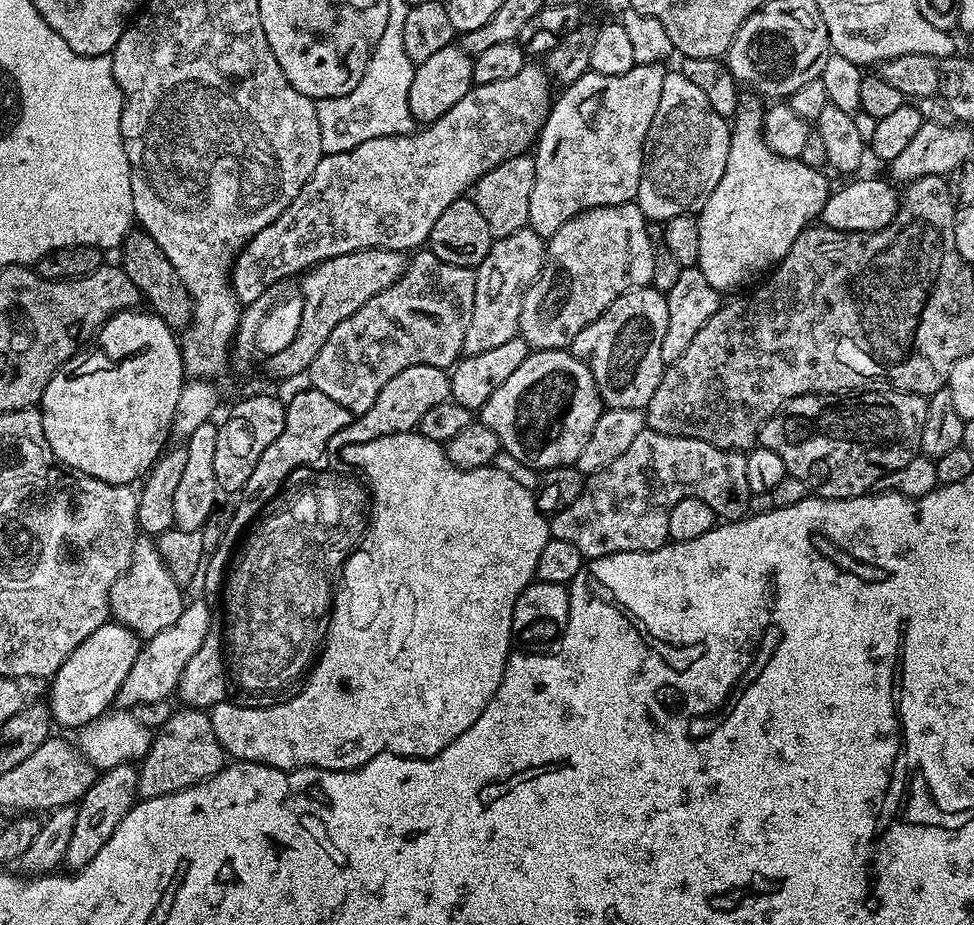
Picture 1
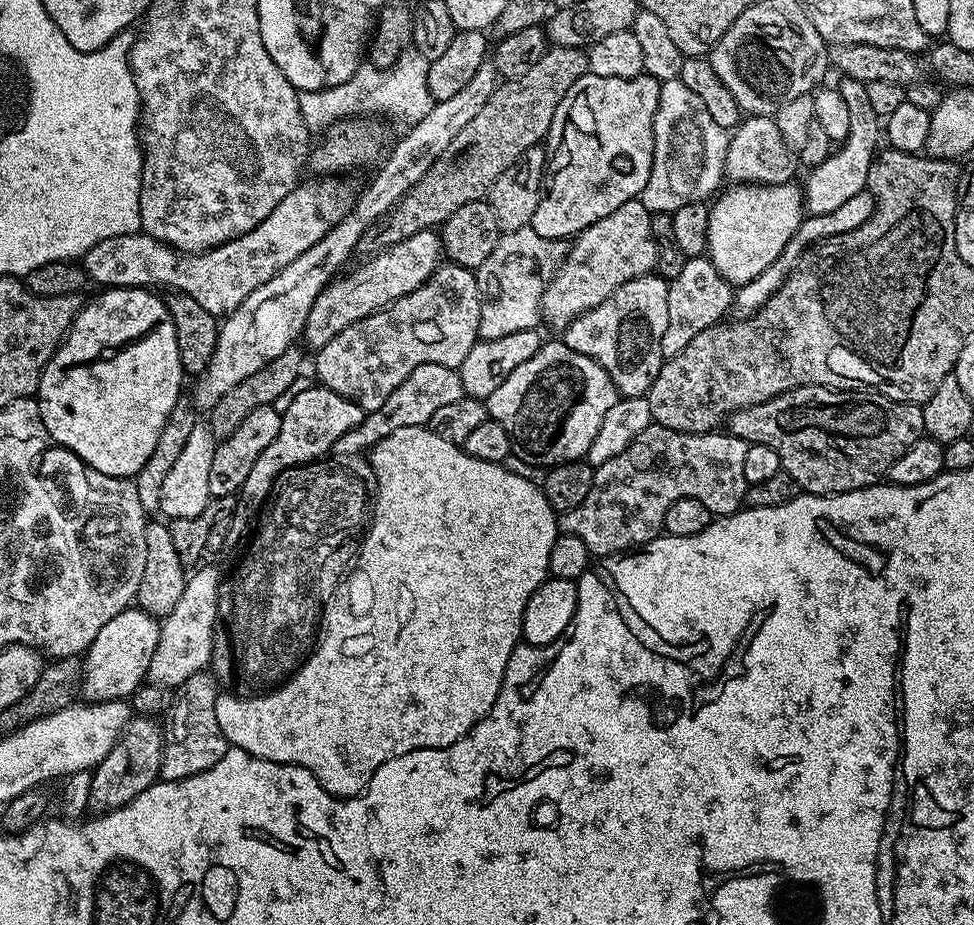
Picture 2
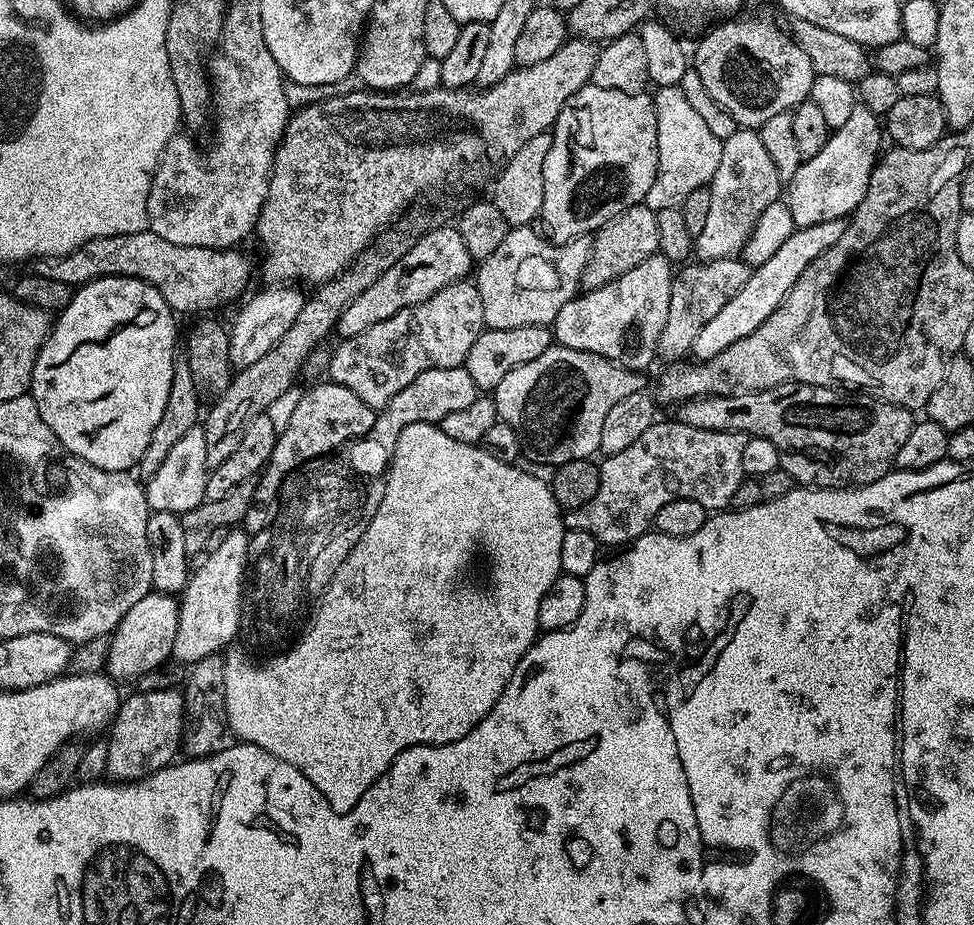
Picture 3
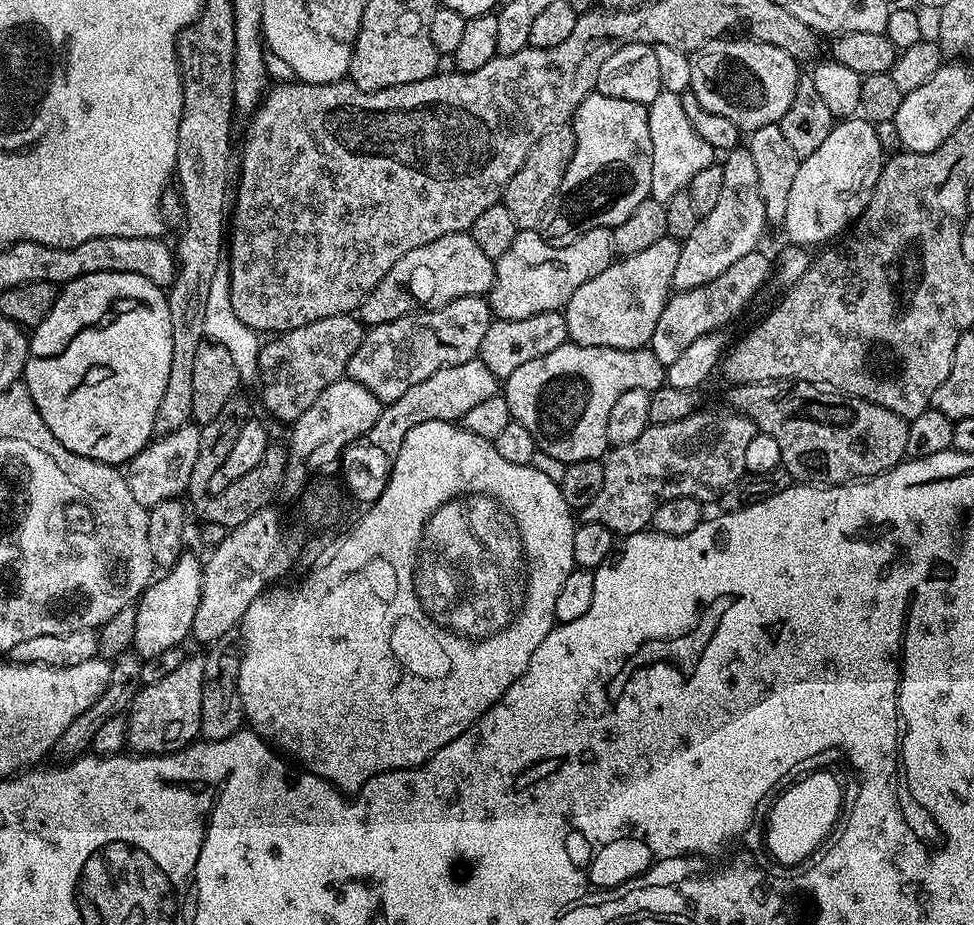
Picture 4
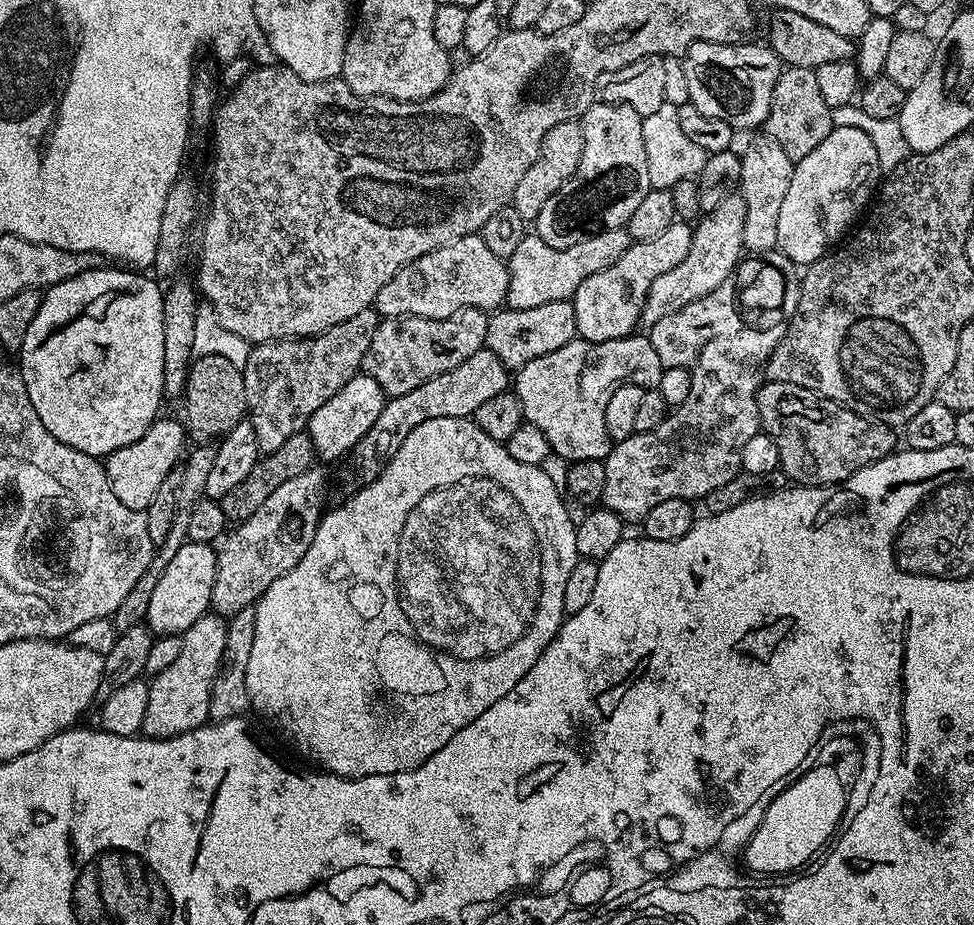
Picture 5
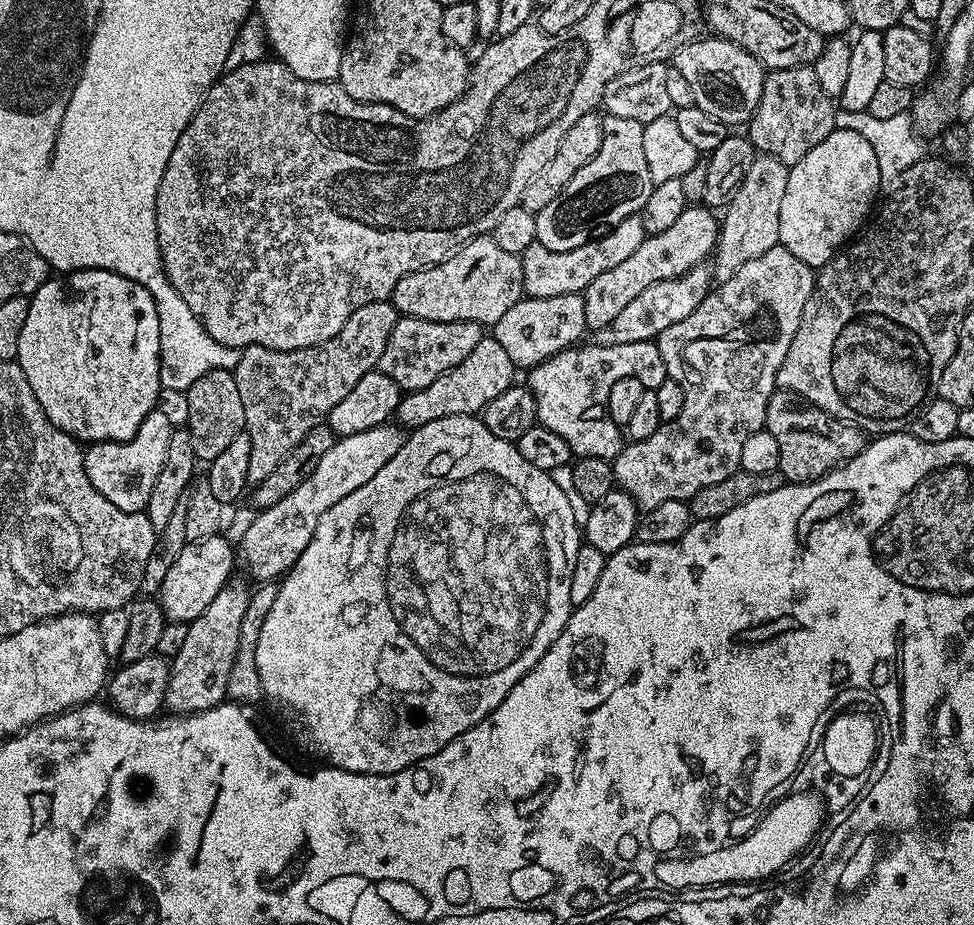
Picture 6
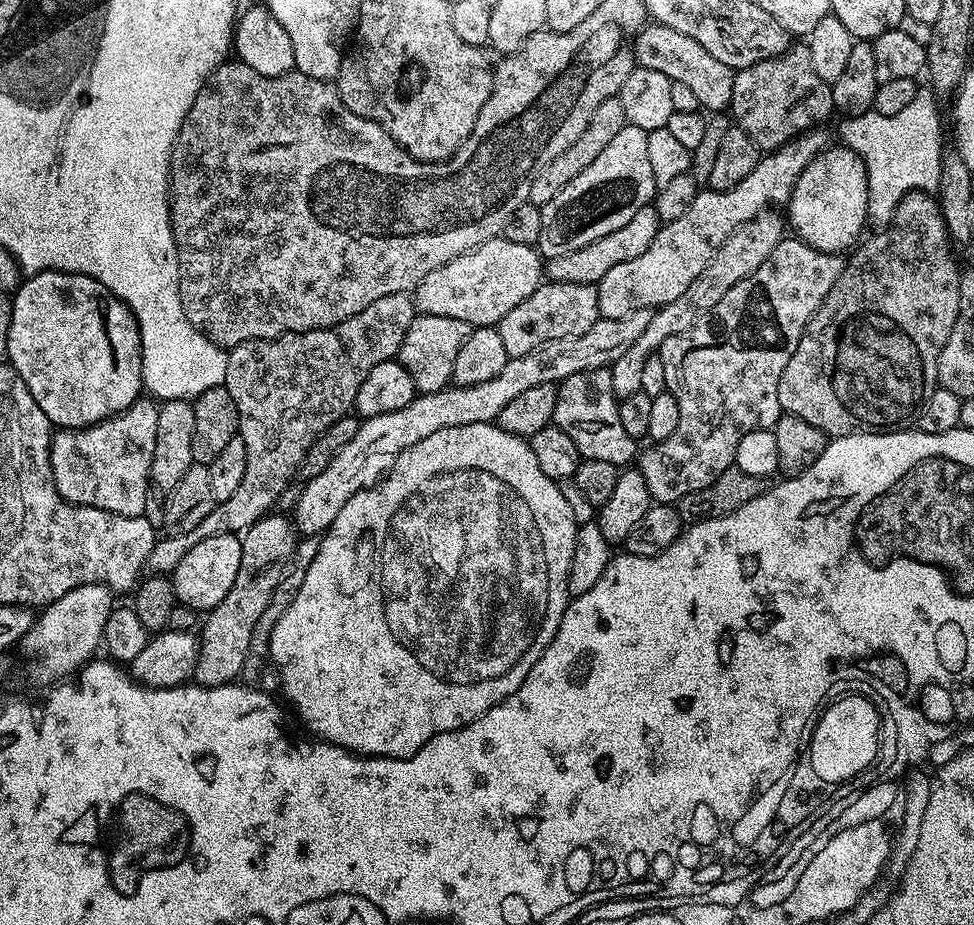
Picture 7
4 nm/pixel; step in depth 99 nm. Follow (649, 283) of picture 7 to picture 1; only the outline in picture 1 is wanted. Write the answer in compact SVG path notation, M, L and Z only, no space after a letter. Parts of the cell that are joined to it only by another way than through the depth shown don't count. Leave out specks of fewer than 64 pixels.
M632 288L624 292L590 326L578 330L571 346L573 356L594 374L600 398L609 408L647 409L658 382L664 377L662 334L666 334L667 295L657 288Z

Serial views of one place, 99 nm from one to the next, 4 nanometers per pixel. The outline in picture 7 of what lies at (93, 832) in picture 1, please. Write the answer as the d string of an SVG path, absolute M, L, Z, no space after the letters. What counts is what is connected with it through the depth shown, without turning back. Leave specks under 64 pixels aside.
M269 514L246 529L240 545L242 562L238 562L234 586L230 586L226 598L222 598L218 606L207 612L198 628L194 680L201 688L231 684L243 673L254 626L258 618L262 618L262 610L266 610L272 601L277 585L284 579L284 569L288 567L294 547L293 525L287 515Z

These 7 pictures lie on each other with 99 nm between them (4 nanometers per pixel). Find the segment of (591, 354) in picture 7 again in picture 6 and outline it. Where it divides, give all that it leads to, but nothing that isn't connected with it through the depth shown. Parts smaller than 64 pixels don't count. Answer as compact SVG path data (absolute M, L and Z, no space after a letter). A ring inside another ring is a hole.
M707 265L691 268L686 274L666 282L656 282L638 294L606 326L595 331L595 343L602 345L626 345L631 342L653 341L662 330L676 322L684 321L687 315L698 308L712 288L712 272ZM392 422L379 424L362 434L339 437L330 450L322 454L322 462L314 466L314 474L310 474L298 490L286 494L282 502L274 502L274 506L257 511L240 544L238 540L239 563L241 560L248 567L253 581L272 582L289 572L294 562L298 562L302 550L306 550L310 538L314 538L322 514L326 514L334 502L342 502L346 494L358 490L358 486L366 486L366 482L370 482L370 478L374 478L374 474L402 450L405 439L405 429Z

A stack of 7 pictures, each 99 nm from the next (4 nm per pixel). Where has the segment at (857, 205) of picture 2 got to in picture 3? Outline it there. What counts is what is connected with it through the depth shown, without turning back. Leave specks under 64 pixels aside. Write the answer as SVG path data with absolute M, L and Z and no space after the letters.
M841 219L797 227L767 262L752 268L750 278L746 278L746 286L742 286L742 290L738 290L738 294L734 294L734 298L730 298L730 302L726 302L726 306L722 306L722 310L718 310L718 314L698 330L698 338L694 338L690 349L691 355L696 355L693 357L697 361L709 360L714 358L714 354L722 354L726 346L734 346L738 338L746 338L746 334L758 330L758 326L762 326L762 322L766 322L766 318L770 318L770 314L774 314L774 310L778 310L780 303L788 297L802 270L806 270L818 254L826 254L826 250L846 234L847 225L848 220Z

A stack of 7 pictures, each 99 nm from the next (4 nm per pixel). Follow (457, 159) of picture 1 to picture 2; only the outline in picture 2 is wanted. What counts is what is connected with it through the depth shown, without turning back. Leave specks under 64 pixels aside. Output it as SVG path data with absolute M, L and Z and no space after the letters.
M320 178L317 184L297 183L278 206L267 216L254 230L234 238L230 242L220 244L216 248L209 248L206 252L193 252L181 254L168 244L162 244L153 236L143 231L134 234L122 234L114 238L106 238L106 242L98 242L98 246L90 246L90 250L82 257L84 275L89 281L92 280L96 286L104 288L149 288L152 290L160 288L172 288L173 293L181 296L189 296L202 306L202 310L210 310L210 314L217 318L223 318L238 309L242 302L249 298L254 290L270 281L279 271L282 271L294 258L309 250L338 222L351 211L354 201L354 192L343 184L340 178Z

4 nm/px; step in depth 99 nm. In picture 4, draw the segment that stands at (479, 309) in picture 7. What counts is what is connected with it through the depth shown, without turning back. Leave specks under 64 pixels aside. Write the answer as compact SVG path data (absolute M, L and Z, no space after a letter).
M468 232L446 234L426 246L410 250L380 279L378 286L364 300L358 309L358 316L365 325L385 324L403 316L411 316L421 306L429 309L441 308L451 300L463 296L484 296L492 288L496 266L486 258L478 242Z

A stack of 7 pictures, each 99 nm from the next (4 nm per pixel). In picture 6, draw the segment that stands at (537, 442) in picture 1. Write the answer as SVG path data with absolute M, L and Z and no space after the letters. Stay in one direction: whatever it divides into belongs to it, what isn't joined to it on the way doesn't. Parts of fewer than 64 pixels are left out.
M642 341L642 342L631 342L626 345L602 345L598 343L593 343L592 348L584 348L585 346L577 347L575 350L565 350L554 354L548 360L542 361L542 363L536 365L535 368L531 369L527 373L528 380L526 380L526 387L532 391L534 394L534 402L538 406L538 414L536 415L537 421L543 428L549 428L554 430L554 434L562 434L562 438L566 438L566 442L569 446L572 447L573 453L577 457L581 456L597 456L606 461L613 461L616 458L616 455L619 454L622 447L622 428L621 425L615 424L610 418L608 413L608 403L610 402L610 389L613 388L614 382L618 382L622 378L627 376L636 376L638 382L642 382L642 386L645 390L654 390L658 386L662 386L662 382L668 379L668 371L666 370L666 362L662 362L662 354L657 352L655 343L653 341Z

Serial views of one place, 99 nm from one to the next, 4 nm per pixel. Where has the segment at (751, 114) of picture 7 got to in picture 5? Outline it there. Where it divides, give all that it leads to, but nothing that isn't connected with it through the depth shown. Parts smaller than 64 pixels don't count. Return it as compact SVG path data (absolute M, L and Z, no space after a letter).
M785 67L774 86L774 98L770 102L770 114L764 119L763 131L778 142L792 161L804 159L817 149L833 130L832 107L822 98L818 78L811 68Z

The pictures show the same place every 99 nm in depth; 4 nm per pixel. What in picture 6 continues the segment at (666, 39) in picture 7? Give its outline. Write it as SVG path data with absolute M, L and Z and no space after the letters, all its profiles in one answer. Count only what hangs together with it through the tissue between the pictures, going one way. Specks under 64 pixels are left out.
M697 38L682 45L674 57L674 67L682 70L690 90L694 94L694 105L706 110L718 122L729 126L747 125L748 119L758 106L758 98L762 98L762 86L766 69L754 58L754 54L746 54L734 42L711 38Z

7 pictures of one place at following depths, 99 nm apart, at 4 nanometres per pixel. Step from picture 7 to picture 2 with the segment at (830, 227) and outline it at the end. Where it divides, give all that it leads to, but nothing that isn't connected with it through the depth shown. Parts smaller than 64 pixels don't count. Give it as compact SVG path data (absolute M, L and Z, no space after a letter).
M841 77L837 83L836 87L849 109L850 127L847 138L841 141L826 162L807 173L808 178L804 181L805 209L811 215L829 213L835 207L842 206L847 199L867 189L869 168L878 150L878 140L880 138L881 141L882 138L882 120L871 109L865 86L866 84L857 79L848 77Z

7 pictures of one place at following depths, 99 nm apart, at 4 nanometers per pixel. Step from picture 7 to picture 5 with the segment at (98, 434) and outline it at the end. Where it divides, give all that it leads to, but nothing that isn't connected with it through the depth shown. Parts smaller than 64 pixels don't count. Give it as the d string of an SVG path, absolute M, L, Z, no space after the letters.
M157 418L146 430L146 434L138 438L138 442L107 456L106 467L110 486L114 494L118 494L118 502L122 502L130 510L144 512L148 509L154 494L158 494L158 486L162 486L162 482L166 482L169 474L181 463L186 452L186 428L179 419L177 420Z

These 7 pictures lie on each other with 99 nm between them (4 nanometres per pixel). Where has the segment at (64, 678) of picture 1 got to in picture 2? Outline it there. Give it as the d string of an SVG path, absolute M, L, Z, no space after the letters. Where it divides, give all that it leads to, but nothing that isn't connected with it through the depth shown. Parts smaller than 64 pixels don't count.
M129 606L122 614L110 618L102 630L98 630L98 638L86 655L84 661L84 678L82 696L85 701L128 700L134 690L145 683L150 670L150 658L154 658L154 650L158 650L161 621L139 606Z

